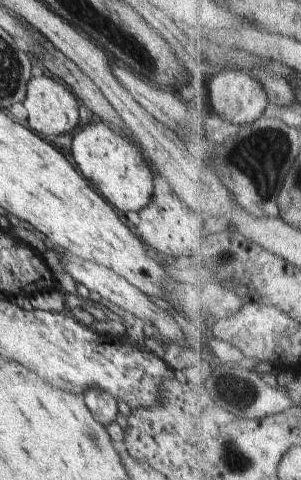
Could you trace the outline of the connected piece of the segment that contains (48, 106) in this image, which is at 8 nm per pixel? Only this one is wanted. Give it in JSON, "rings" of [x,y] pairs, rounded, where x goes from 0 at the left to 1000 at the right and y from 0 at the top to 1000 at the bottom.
{"rings":[[[150,156],[106,158],[86,177],[86,196],[73,217],[90,227],[90,248],[80,254],[110,275],[153,292],[189,285],[223,285],[262,256],[262,219],[236,190],[179,163]]]}

